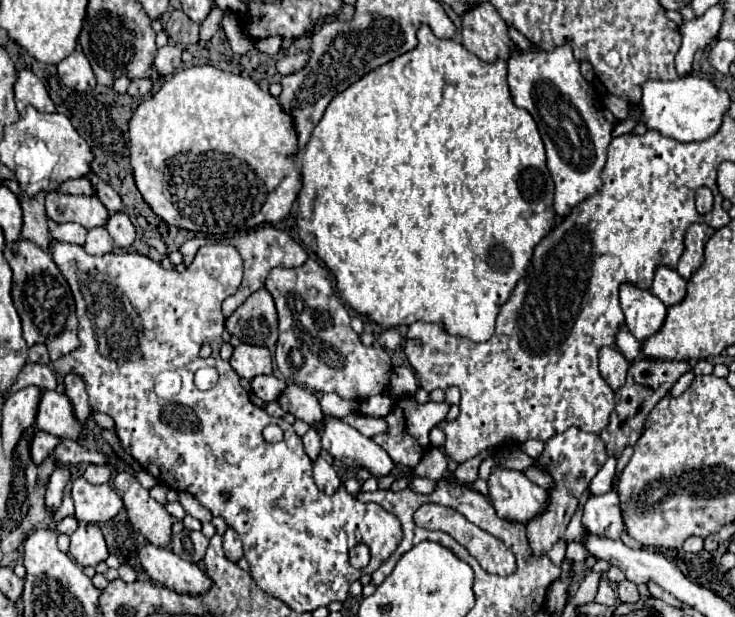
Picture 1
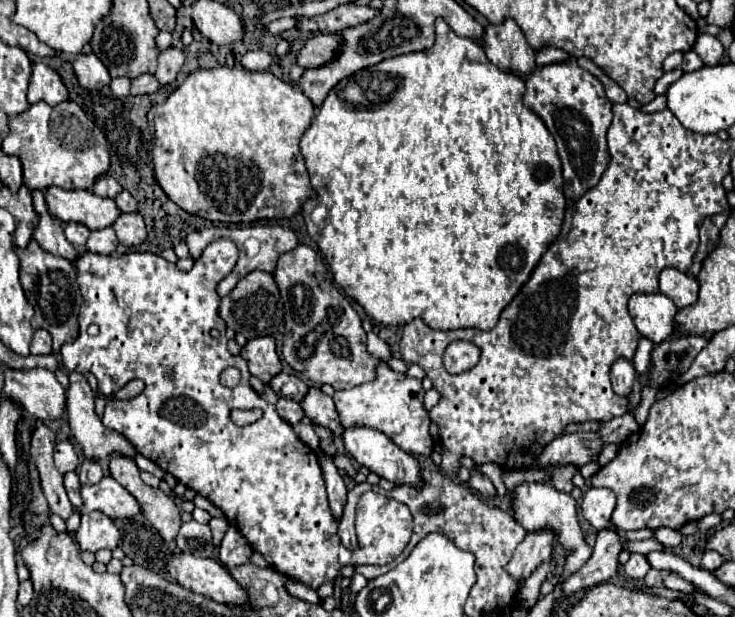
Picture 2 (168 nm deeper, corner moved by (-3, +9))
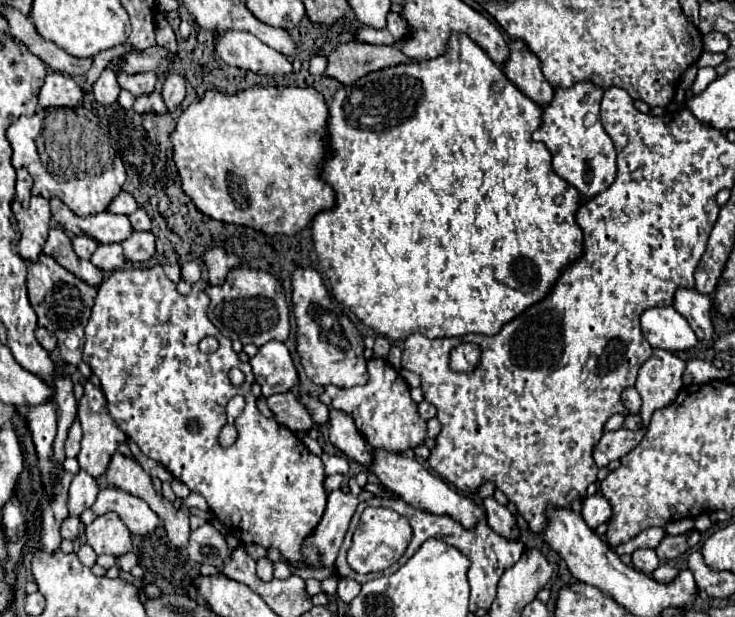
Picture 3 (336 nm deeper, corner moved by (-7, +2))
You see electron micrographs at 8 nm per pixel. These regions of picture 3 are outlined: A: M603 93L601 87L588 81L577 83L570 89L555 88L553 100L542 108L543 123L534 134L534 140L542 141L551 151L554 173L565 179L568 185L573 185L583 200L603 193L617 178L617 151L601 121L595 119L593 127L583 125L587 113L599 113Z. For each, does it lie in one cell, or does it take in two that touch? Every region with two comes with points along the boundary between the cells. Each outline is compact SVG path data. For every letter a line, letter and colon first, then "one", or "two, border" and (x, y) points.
A: one

